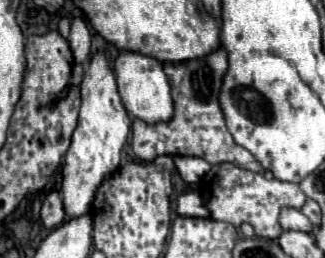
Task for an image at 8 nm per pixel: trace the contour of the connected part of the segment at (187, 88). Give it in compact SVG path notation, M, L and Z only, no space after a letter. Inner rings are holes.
M219 47L201 59L191 59L181 63L163 63L163 69L165 73L177 71L177 73L169 73L169 83L171 87L175 87L171 93L173 105L175 105L173 119L153 123L153 125L141 119L133 119L133 125L131 125L133 153L141 161L153 161L159 155L187 155L187 157L201 157L211 165L233 163L237 167L263 173L263 167L257 163L257 159L245 147L237 145L225 127L225 119L219 107L219 89L221 89L223 75L227 71L225 49ZM179 71L183 71L183 77L179 77Z

